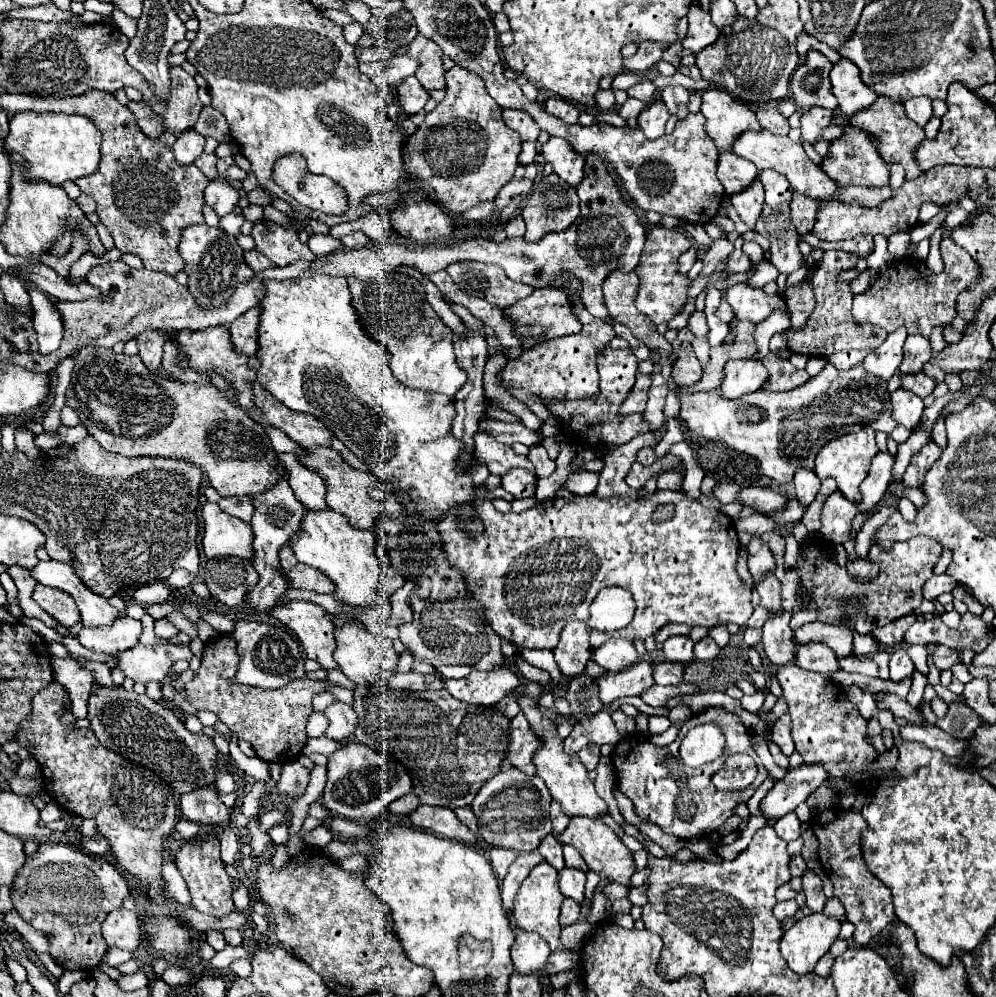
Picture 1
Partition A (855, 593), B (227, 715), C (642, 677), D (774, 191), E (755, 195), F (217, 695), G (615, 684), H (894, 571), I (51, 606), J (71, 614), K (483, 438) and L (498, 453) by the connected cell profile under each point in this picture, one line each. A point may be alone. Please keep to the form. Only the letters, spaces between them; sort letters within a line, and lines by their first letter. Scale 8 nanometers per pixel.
A H
B F
C G
D
E
I J
K L

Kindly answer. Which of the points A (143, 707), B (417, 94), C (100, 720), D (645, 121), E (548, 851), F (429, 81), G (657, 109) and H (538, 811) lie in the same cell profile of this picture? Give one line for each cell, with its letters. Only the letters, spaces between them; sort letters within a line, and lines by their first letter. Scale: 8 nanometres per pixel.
A C
B
D G
E
F
H

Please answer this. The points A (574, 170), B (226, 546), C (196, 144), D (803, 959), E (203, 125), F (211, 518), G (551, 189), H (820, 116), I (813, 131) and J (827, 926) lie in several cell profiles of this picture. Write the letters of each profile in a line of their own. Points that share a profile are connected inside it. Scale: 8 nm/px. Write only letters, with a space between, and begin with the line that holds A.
A
B F
C
D J
E
G
H I

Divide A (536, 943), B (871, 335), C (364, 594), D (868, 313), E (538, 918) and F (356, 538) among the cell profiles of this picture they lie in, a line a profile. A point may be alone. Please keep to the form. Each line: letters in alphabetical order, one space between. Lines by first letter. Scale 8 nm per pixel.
A
B
C F
D
E

